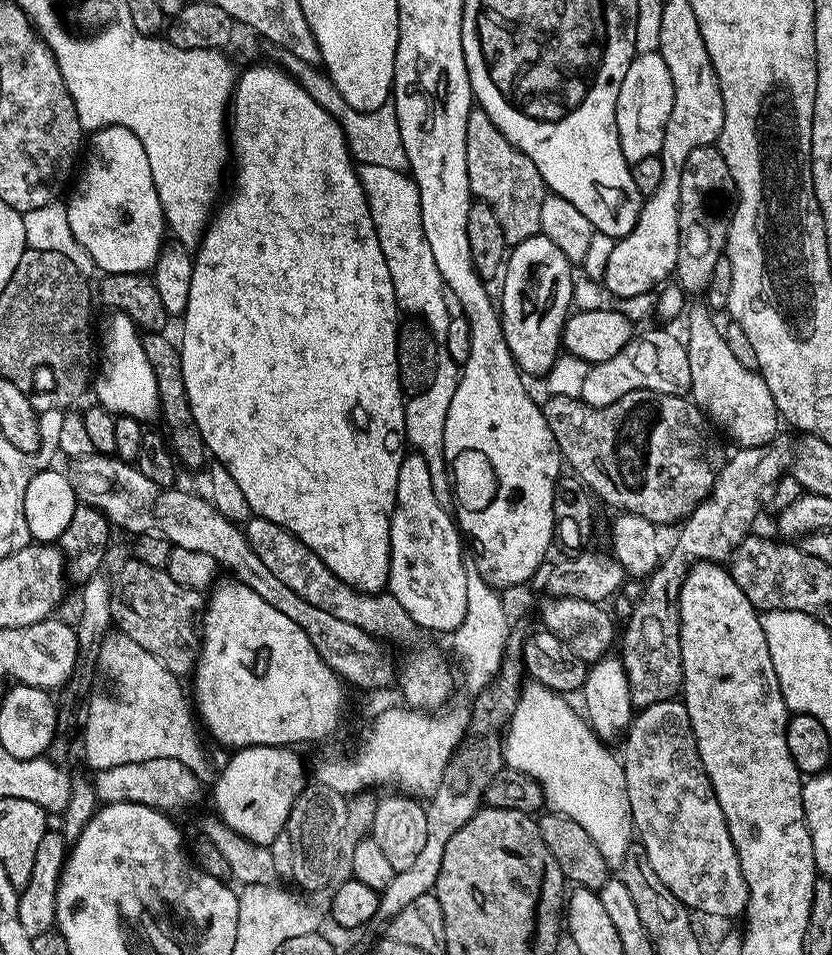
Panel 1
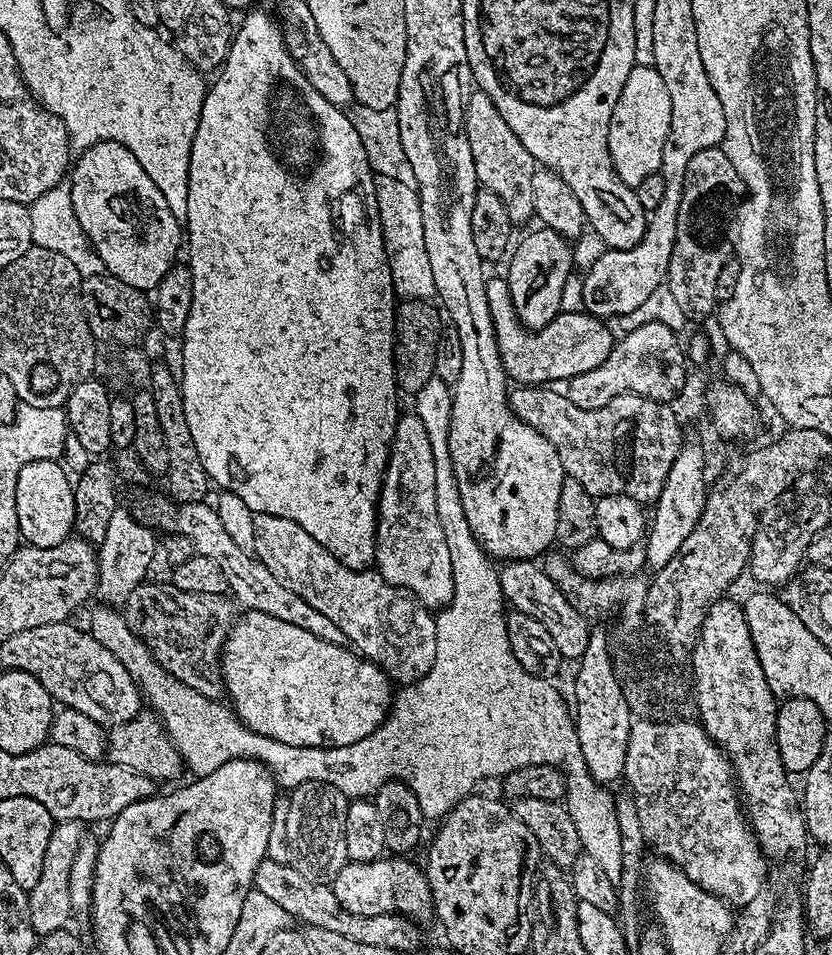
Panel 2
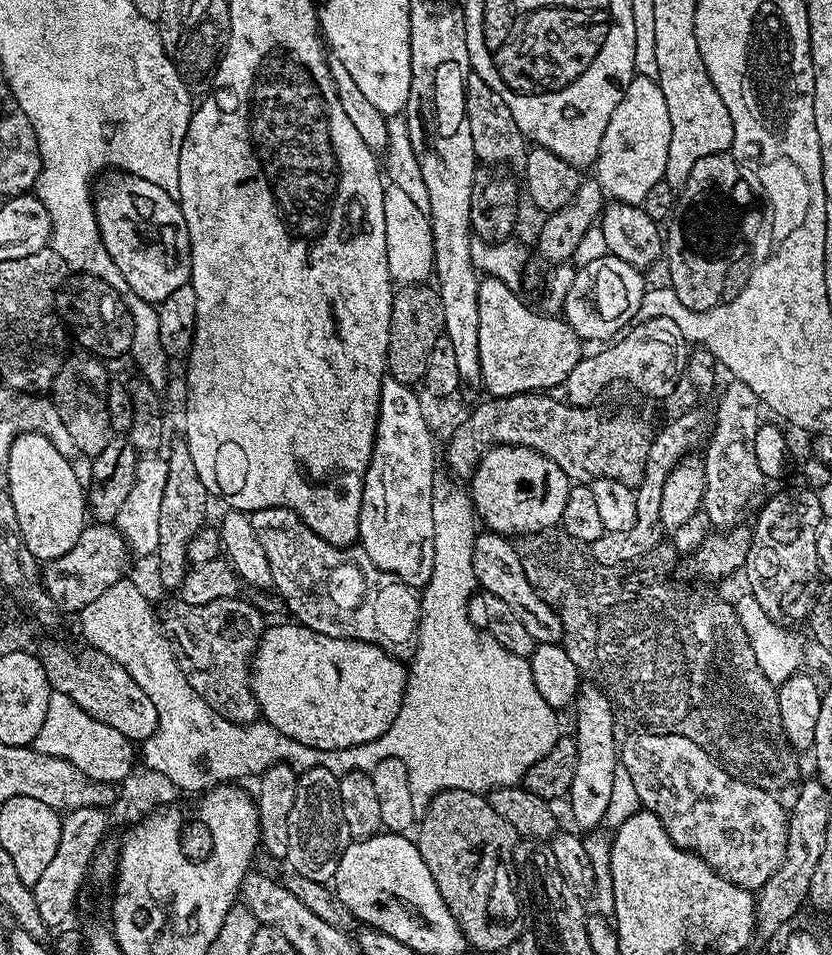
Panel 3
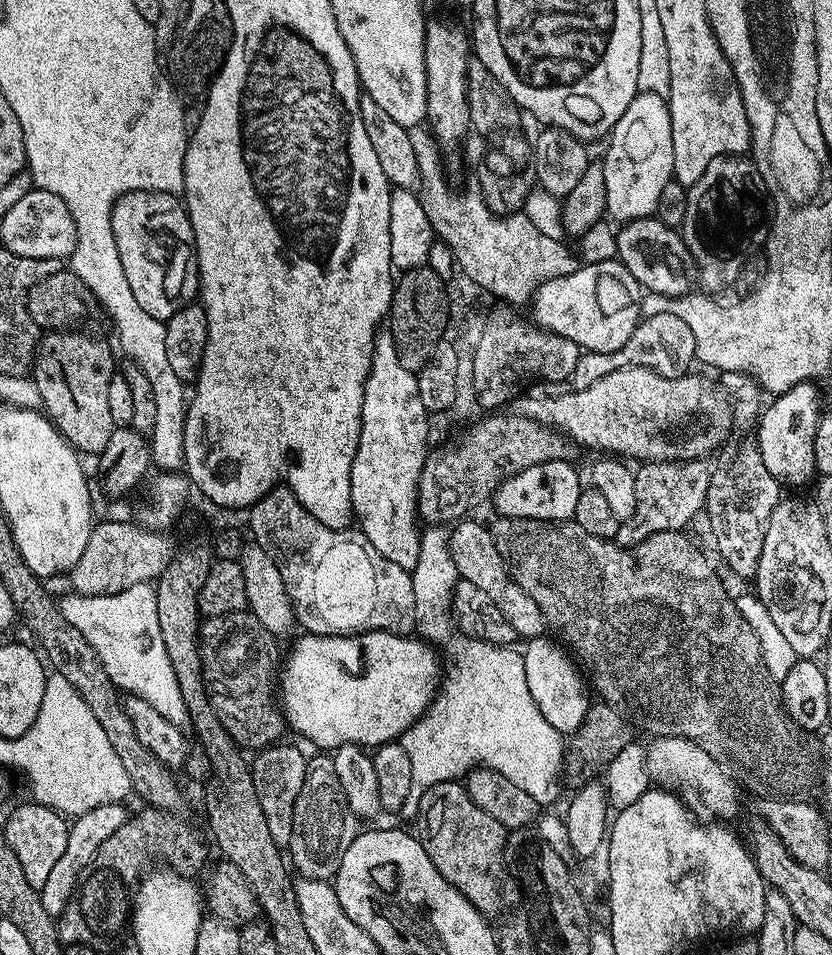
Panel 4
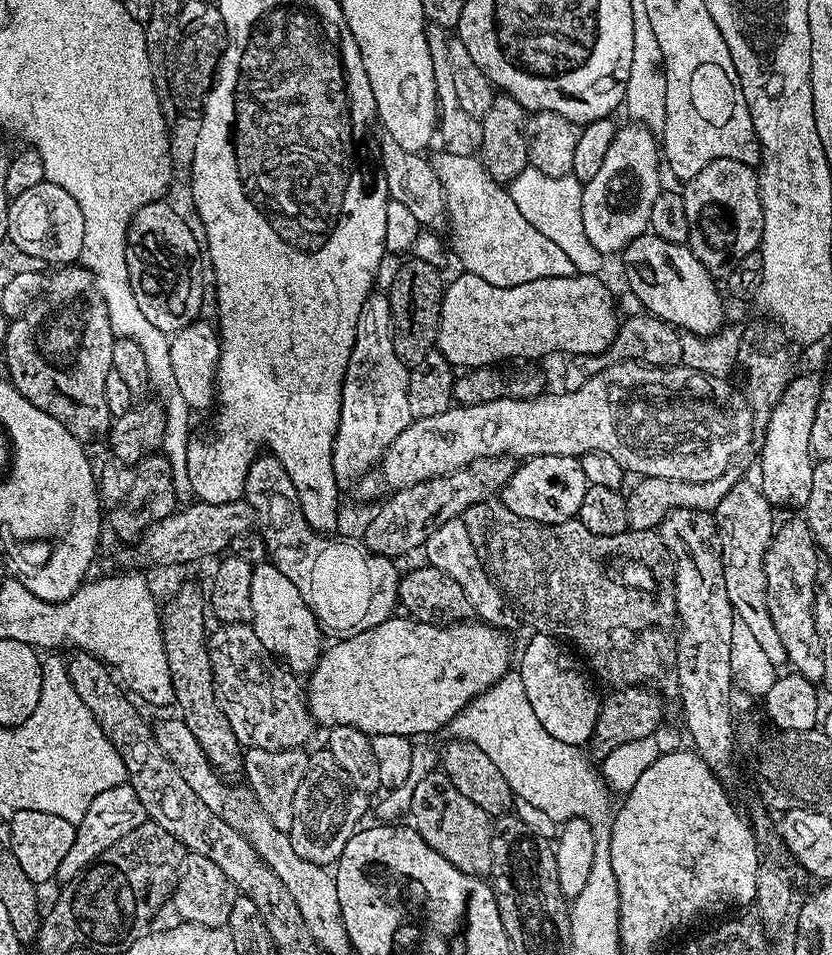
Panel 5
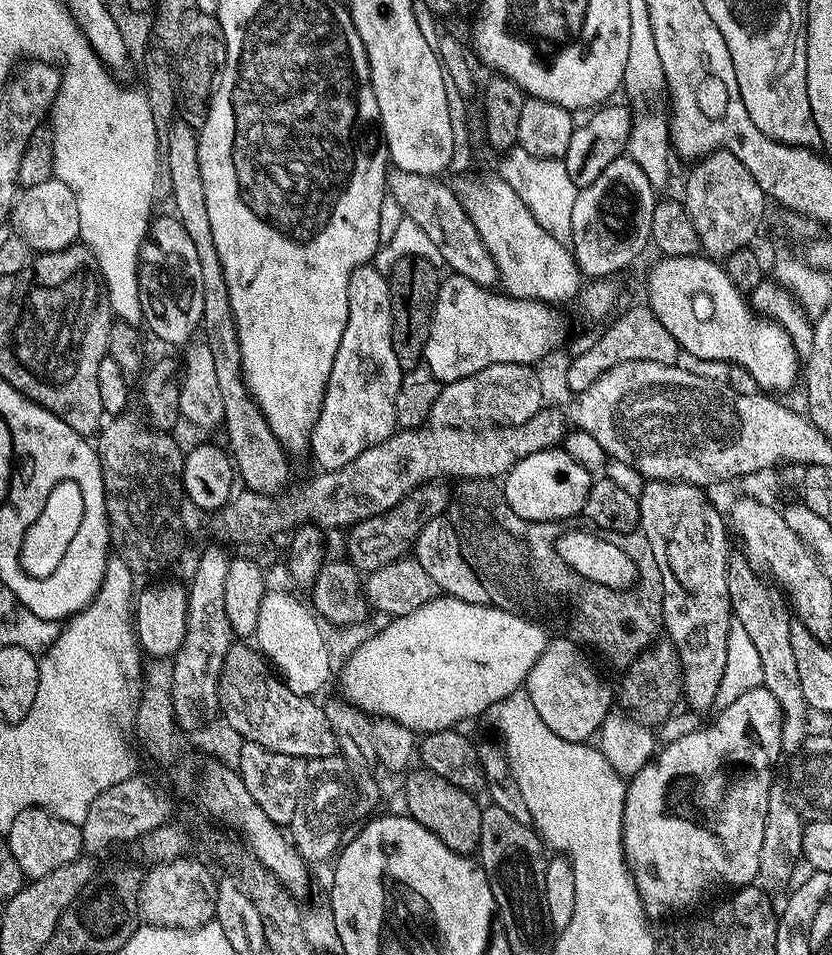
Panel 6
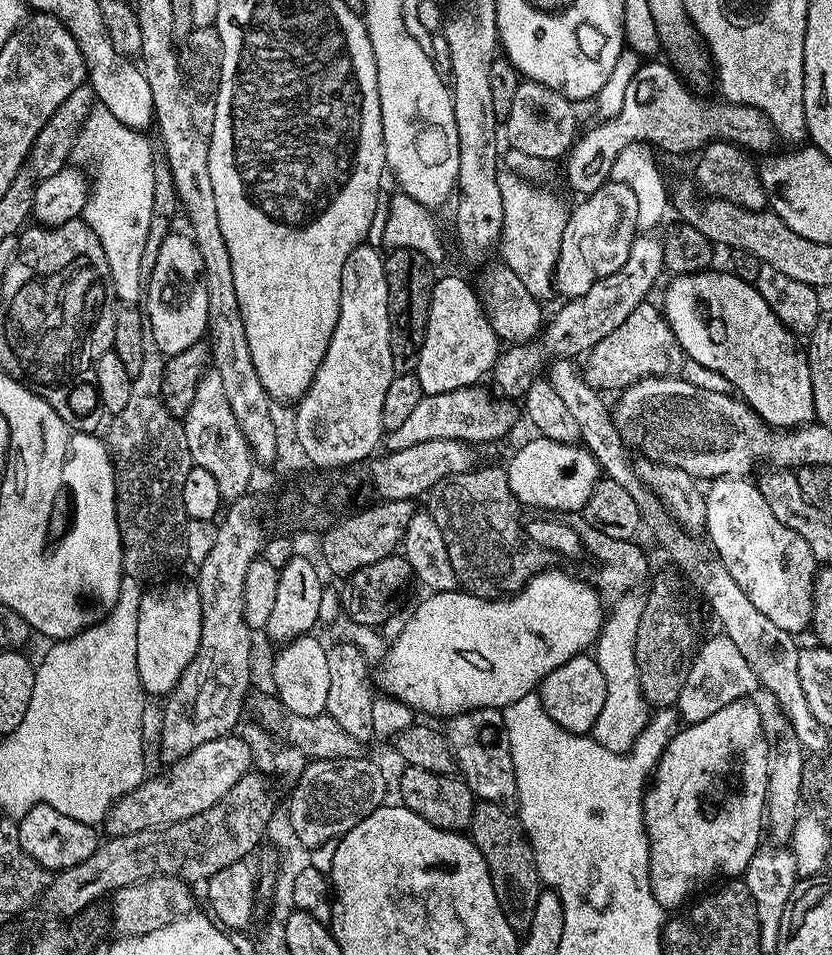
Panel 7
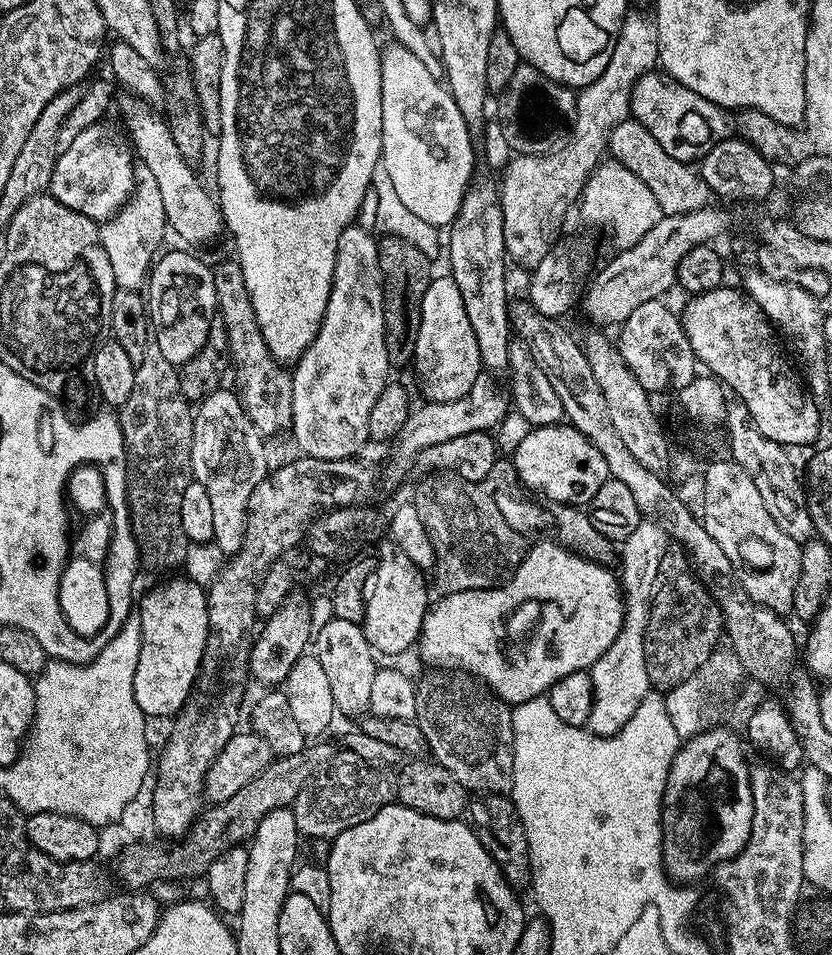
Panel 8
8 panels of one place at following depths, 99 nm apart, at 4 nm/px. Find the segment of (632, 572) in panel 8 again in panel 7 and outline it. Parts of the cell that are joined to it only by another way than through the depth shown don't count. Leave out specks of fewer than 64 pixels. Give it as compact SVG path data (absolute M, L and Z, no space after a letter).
M637 591L630 595L628 601L611 608L594 645L594 657L598 669L602 670L602 675L606 680L606 702L597 721L593 724L590 735L593 740L606 746L606 750L630 751L638 734L642 734L642 730L648 725L650 719L650 705L640 685L636 661L636 635L638 622L642 622L644 602L645 597Z

